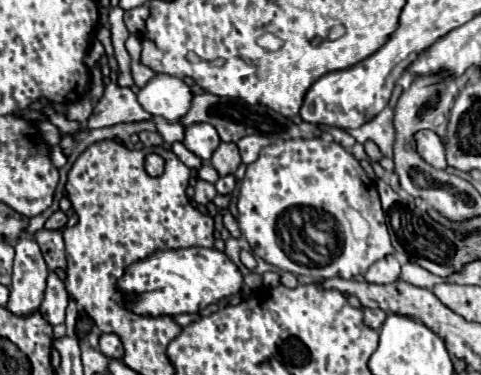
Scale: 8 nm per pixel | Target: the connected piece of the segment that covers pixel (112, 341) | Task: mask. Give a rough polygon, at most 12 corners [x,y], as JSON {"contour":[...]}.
{"contour":[[100,335],[100,353],[122,359],[124,349],[118,335]]}

